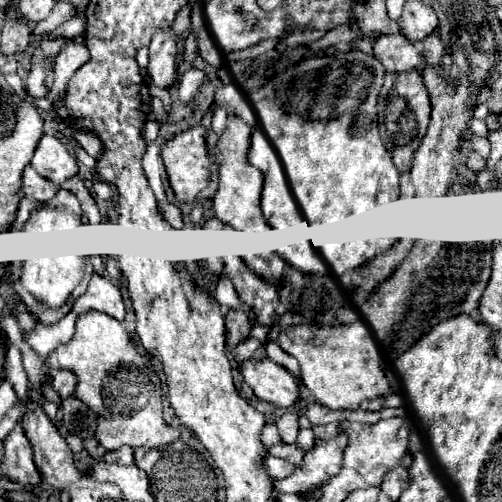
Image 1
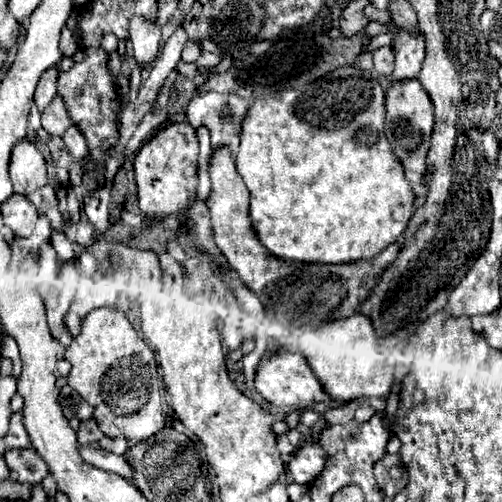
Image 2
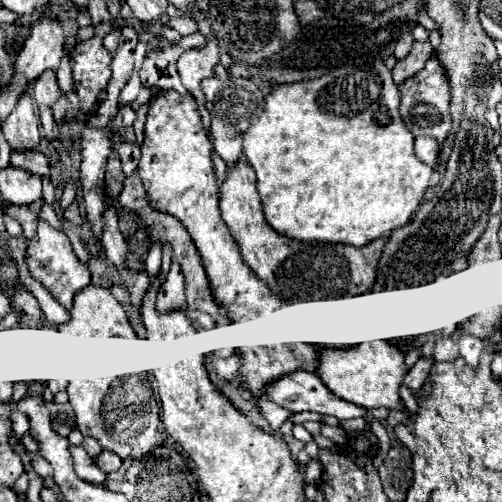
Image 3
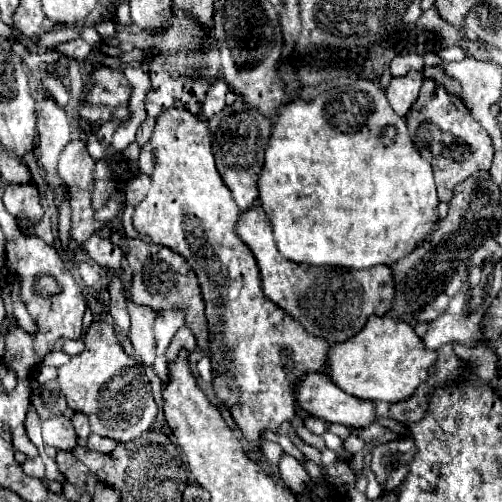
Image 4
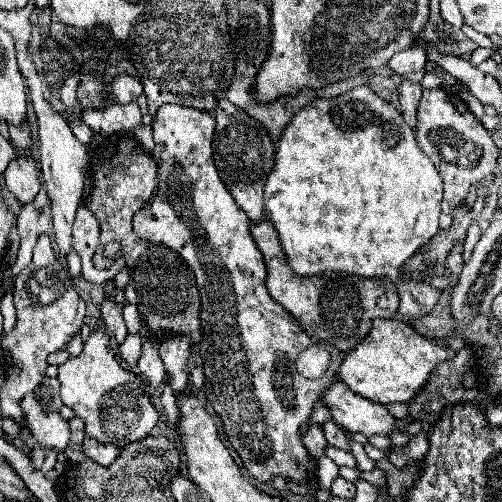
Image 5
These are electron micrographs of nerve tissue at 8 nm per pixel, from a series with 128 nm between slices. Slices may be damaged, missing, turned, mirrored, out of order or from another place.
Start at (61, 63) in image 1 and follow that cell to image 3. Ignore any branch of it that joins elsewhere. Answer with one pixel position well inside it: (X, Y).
(47, 92)

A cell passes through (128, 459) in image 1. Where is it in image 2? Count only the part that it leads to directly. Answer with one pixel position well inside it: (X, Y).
(119, 447)

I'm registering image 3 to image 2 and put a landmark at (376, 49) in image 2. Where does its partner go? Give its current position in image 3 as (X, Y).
(389, 36)

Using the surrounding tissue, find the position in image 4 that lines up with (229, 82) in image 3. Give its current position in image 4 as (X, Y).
(231, 101)

